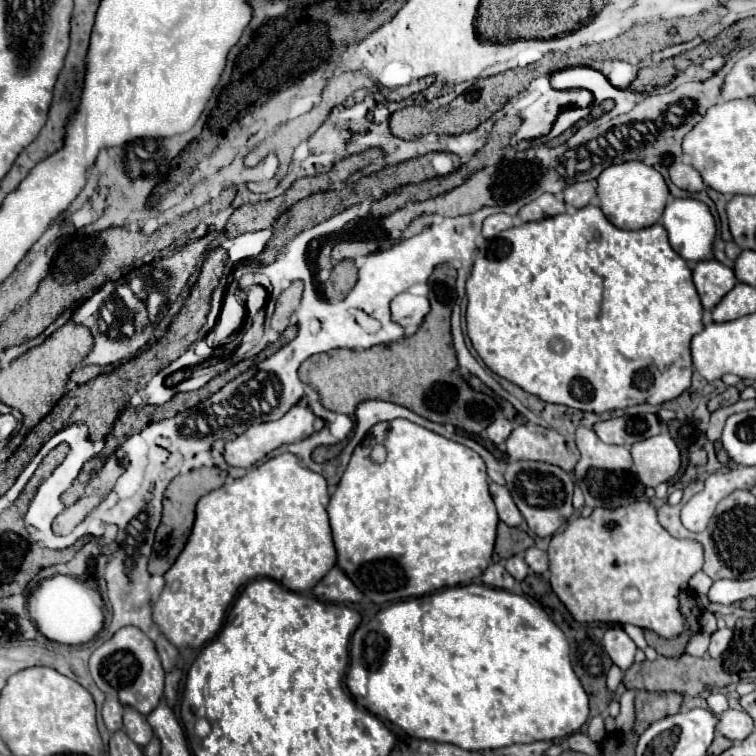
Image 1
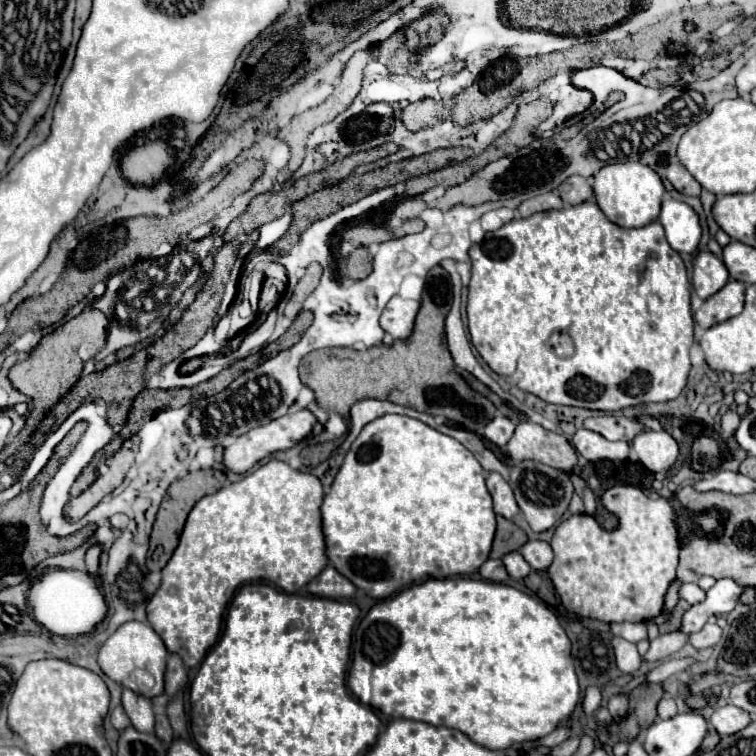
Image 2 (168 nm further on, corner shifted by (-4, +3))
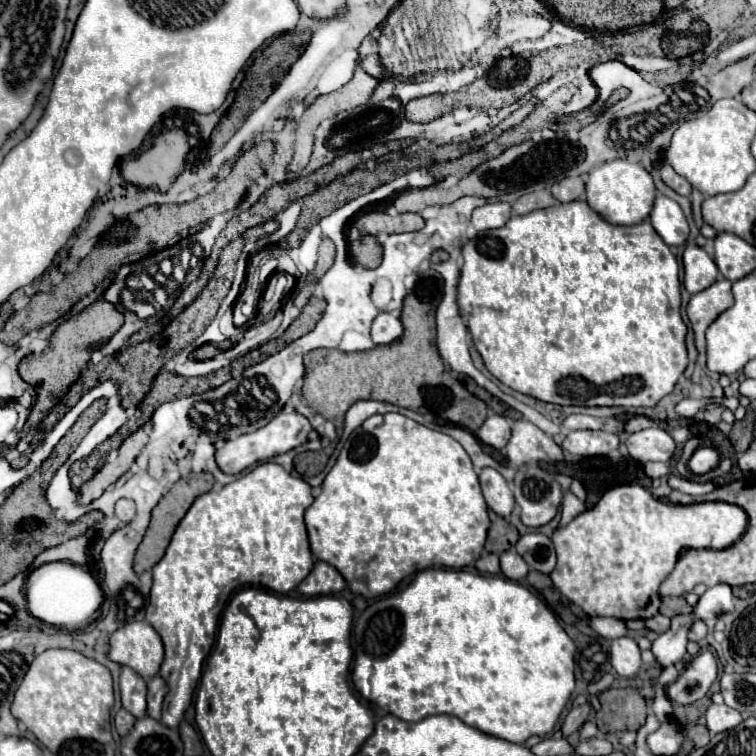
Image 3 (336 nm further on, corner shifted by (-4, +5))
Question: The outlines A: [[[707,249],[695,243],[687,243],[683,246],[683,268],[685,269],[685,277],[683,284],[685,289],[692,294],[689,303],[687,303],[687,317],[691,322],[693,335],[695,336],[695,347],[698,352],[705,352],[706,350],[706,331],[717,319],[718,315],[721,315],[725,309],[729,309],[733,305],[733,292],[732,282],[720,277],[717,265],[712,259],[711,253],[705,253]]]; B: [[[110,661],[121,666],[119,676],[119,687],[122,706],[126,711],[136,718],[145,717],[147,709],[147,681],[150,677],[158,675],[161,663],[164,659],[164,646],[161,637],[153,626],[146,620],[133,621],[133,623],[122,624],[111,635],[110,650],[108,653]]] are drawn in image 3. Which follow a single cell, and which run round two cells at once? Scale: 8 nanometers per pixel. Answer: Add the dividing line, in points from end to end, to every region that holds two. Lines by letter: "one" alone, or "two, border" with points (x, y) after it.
A: two, border (719, 277), (705, 288), (692, 294)
B: two, border (121, 666), (130, 666), (146, 681)

